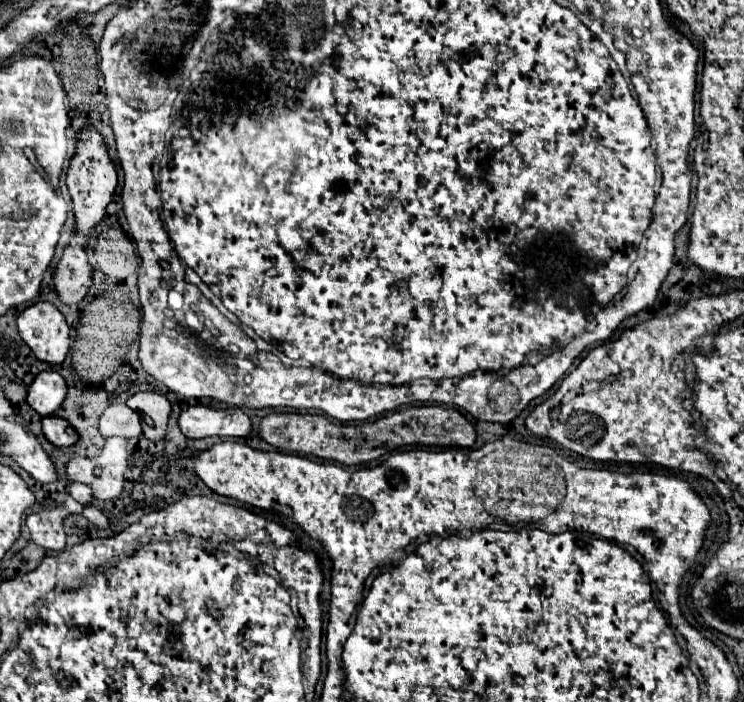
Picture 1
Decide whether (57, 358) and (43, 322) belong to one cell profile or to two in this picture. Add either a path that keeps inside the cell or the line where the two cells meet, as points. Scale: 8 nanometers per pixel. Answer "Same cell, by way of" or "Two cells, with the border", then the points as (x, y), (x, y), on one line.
Same cell, by way of (52, 343)

